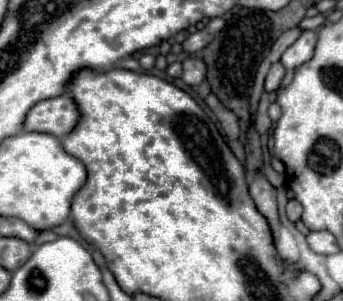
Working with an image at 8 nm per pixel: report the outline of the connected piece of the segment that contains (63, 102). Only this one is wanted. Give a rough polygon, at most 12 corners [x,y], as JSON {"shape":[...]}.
{"shape":[[69,94],[37,102],[25,132],[69,134],[79,112]]}

